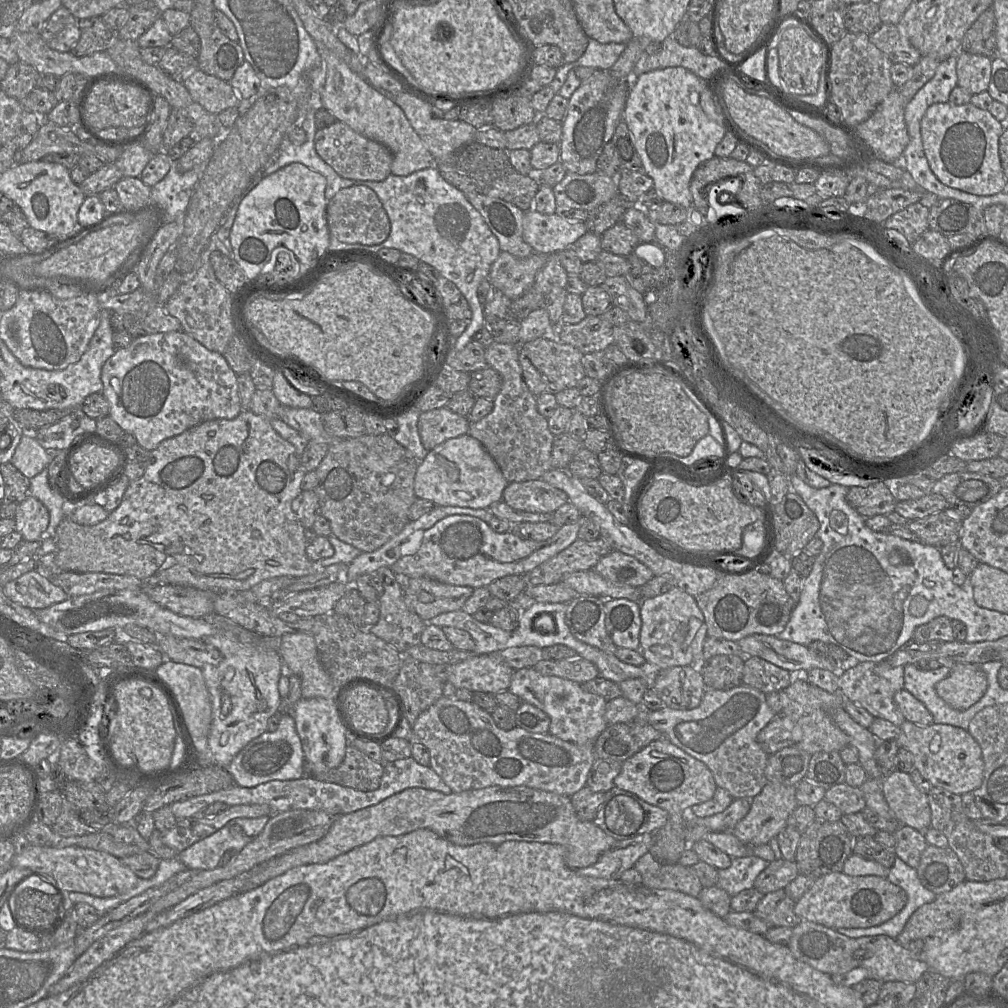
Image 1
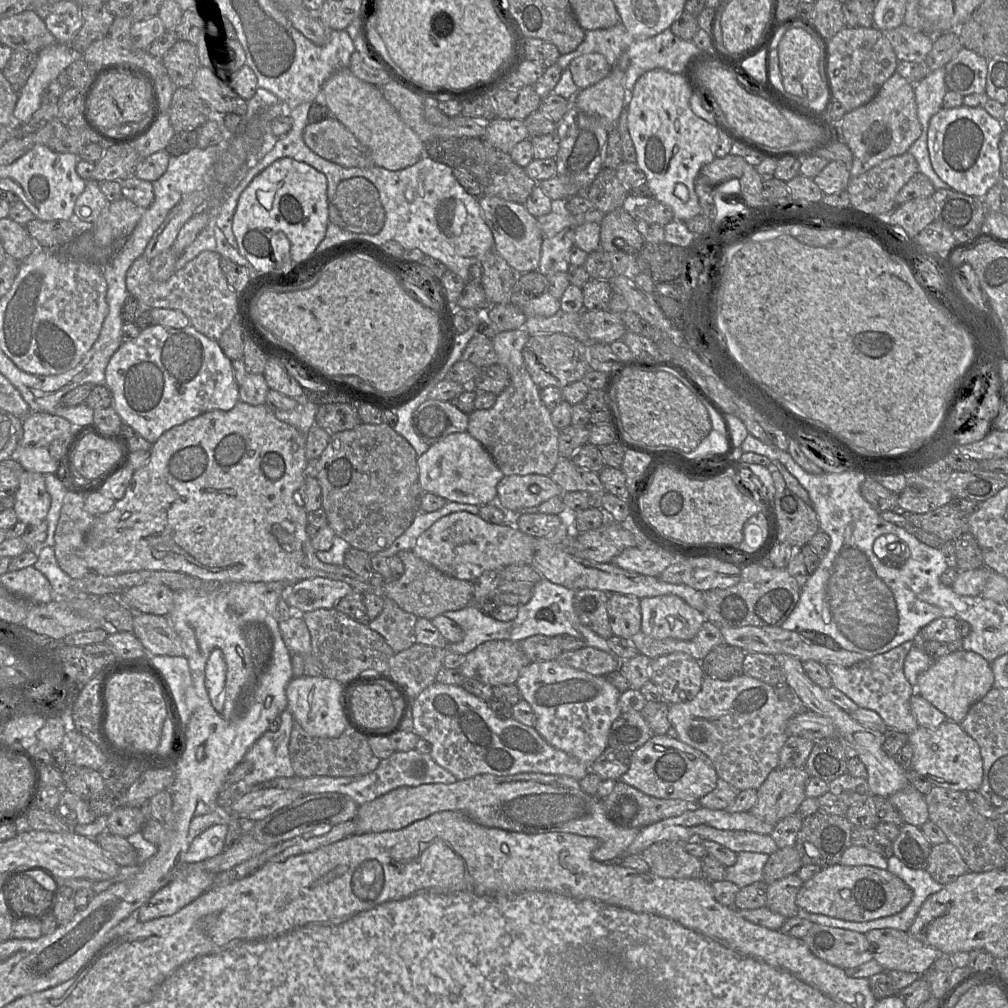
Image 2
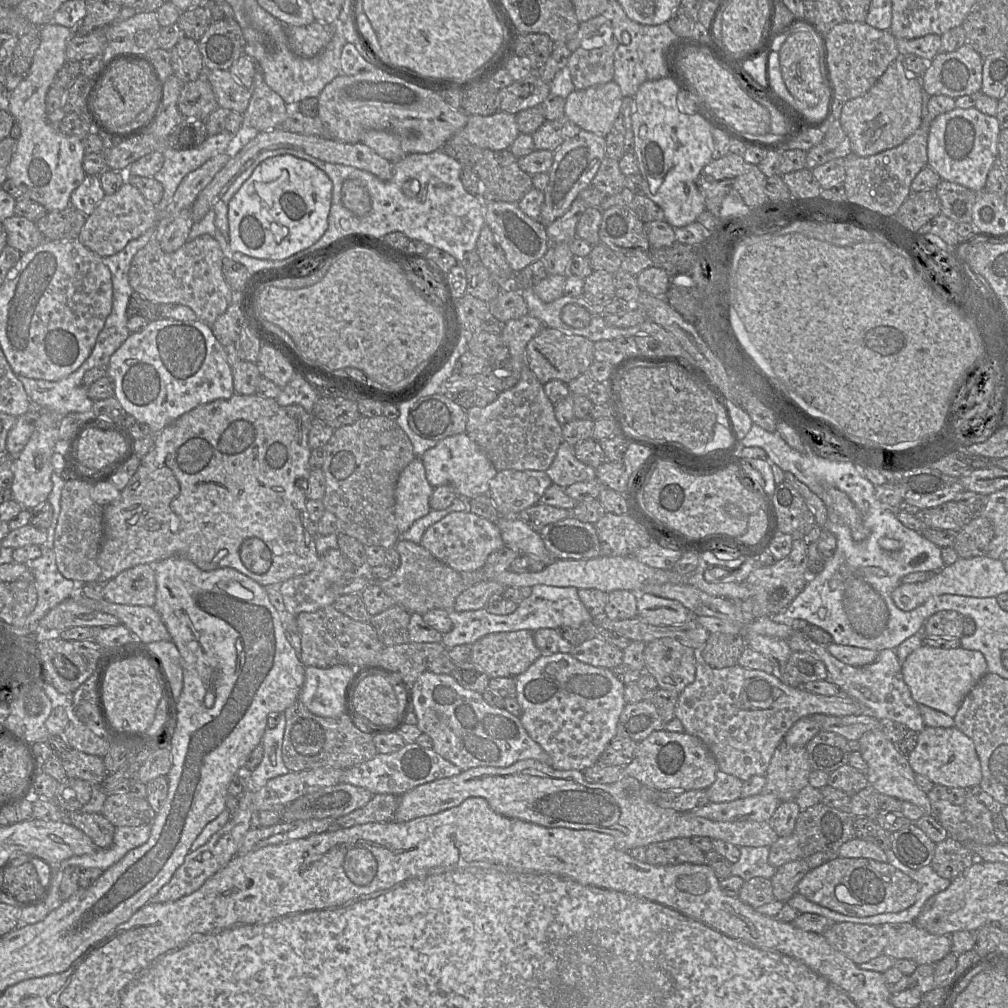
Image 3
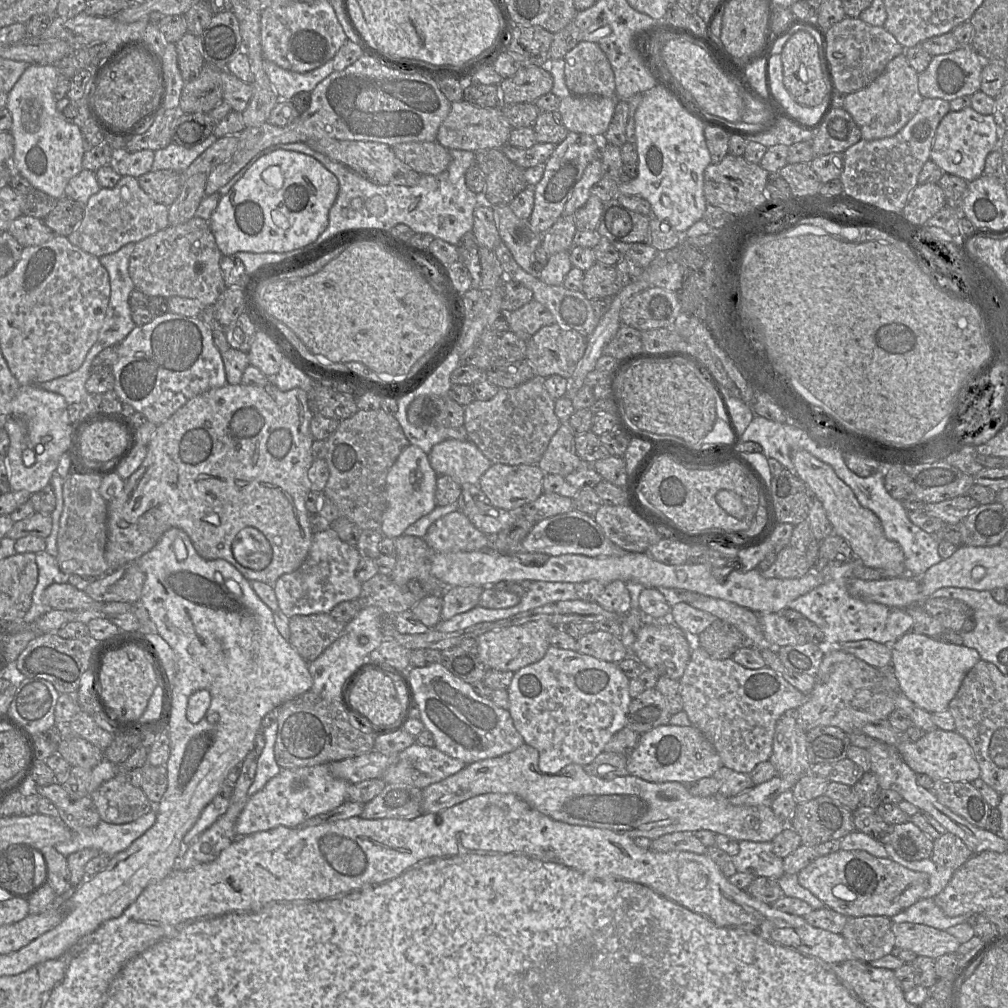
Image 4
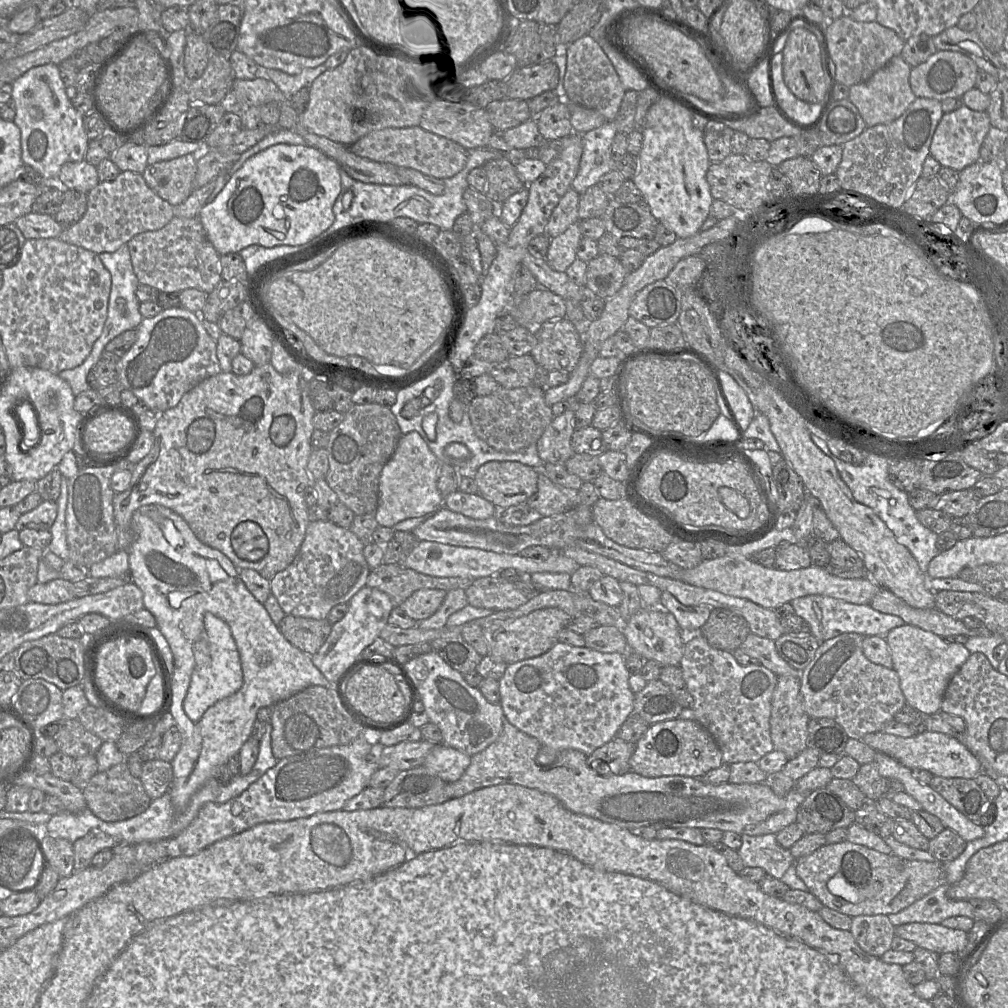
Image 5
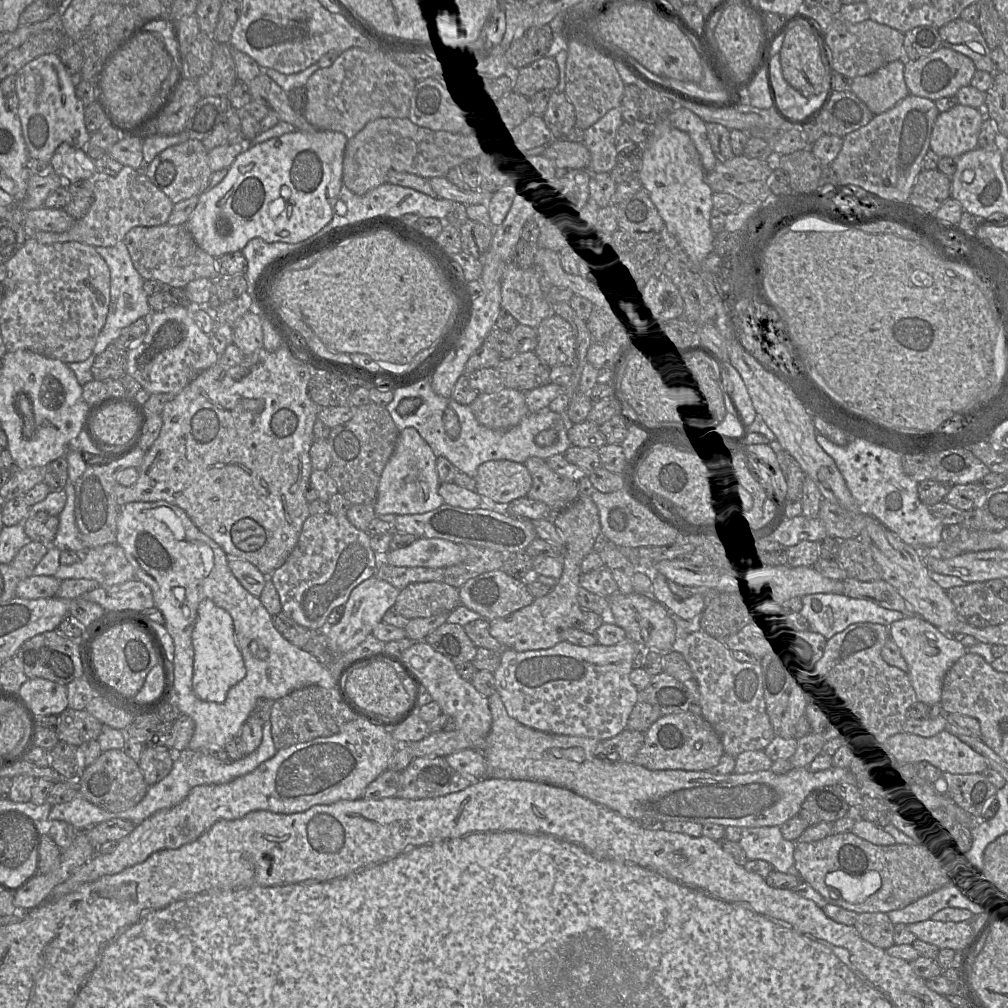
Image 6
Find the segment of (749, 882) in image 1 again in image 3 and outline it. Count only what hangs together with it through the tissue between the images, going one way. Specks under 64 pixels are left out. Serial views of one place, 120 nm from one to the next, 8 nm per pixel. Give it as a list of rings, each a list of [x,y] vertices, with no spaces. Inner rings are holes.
[[[768,846],[761,847],[739,847],[740,858],[731,865],[731,873],[744,881],[755,877],[771,879],[778,868],[769,863]]]

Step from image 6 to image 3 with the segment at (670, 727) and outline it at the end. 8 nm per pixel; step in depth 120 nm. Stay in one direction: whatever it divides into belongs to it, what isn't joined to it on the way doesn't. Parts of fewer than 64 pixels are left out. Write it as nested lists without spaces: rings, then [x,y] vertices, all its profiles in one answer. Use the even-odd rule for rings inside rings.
[[[662,729],[638,743],[634,758],[624,767],[623,775],[657,791],[689,791],[706,790],[715,781],[717,771],[714,756],[700,739],[686,732]]]

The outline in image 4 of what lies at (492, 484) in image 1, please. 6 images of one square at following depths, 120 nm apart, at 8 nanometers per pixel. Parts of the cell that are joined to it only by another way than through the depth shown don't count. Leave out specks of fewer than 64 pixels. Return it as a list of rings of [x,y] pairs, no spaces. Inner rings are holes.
[[[447,439],[432,447],[427,454],[430,465],[437,475],[451,477],[459,485],[478,485],[482,475],[492,463],[467,440]]]

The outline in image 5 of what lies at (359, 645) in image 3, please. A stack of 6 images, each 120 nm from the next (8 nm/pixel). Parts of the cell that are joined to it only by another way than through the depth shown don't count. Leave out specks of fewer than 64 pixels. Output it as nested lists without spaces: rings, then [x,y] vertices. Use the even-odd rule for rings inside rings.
[[[285,615],[278,628],[285,639],[305,654],[312,656],[324,644],[331,632],[332,624],[327,619]]]

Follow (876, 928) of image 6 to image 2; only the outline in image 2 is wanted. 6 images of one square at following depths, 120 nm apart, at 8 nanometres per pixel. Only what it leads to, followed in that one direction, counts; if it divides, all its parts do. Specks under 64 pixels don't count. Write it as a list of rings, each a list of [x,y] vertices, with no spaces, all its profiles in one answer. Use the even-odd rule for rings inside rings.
[[[813,923],[802,940],[815,956],[844,970],[874,958],[865,934],[851,930]]]

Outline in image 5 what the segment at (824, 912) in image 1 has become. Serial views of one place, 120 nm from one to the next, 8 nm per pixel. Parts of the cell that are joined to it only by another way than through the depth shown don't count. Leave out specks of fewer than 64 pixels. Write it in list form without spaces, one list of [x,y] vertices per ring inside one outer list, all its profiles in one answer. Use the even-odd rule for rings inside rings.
[[[848,840],[825,844],[795,860],[796,874],[825,907],[851,918],[860,915],[890,915],[909,907],[939,886],[947,884],[944,864],[909,860],[884,854]]]

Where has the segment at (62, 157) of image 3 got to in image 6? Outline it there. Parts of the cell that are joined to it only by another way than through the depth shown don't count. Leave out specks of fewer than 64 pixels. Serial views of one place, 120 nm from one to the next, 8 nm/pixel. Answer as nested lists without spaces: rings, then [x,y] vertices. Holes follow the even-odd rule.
[[[58,53],[36,57],[24,65],[16,76],[17,114],[30,158],[50,163],[56,149],[64,142],[85,150],[91,136],[85,125],[86,106],[77,97],[76,87]]]

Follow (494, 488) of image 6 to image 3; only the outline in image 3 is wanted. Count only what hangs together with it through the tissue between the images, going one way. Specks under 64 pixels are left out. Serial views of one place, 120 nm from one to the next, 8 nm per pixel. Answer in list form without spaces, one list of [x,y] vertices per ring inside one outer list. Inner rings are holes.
[[[500,470],[489,482],[488,495],[501,517],[518,516],[524,509],[537,504],[551,484],[551,479],[544,471]]]

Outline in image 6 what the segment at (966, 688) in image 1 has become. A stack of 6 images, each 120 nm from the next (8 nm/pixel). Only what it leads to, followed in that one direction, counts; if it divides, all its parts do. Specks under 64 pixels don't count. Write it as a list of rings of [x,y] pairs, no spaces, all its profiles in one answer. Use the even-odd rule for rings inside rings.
[[[905,616],[887,628],[888,638],[899,647],[907,662],[908,676],[917,700],[927,705],[940,703],[944,677],[954,663],[967,653],[967,649],[951,635],[943,634],[919,616]]]

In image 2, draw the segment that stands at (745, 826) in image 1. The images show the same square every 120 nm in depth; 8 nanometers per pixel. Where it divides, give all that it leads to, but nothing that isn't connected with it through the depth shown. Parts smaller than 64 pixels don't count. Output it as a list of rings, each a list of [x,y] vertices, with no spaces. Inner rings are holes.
[[[776,768],[757,790],[757,802],[751,813],[760,821],[773,827],[783,818],[797,813],[800,804],[806,798],[805,788],[810,776],[804,768]]]

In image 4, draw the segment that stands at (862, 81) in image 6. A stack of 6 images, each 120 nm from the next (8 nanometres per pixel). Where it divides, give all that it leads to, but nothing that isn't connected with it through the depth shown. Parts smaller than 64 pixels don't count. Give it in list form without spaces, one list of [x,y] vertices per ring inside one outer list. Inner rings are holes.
[[[905,53],[900,54],[870,85],[846,95],[843,108],[853,117],[863,140],[892,137],[914,117],[924,99],[918,89],[918,74],[909,65]]]

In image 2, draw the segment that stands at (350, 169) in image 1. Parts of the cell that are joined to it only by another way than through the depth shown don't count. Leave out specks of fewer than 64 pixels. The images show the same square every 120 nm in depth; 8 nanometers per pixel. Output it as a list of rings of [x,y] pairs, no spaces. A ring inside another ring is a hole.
[[[335,117],[307,125],[303,140],[314,153],[342,167],[374,166],[370,151]]]

